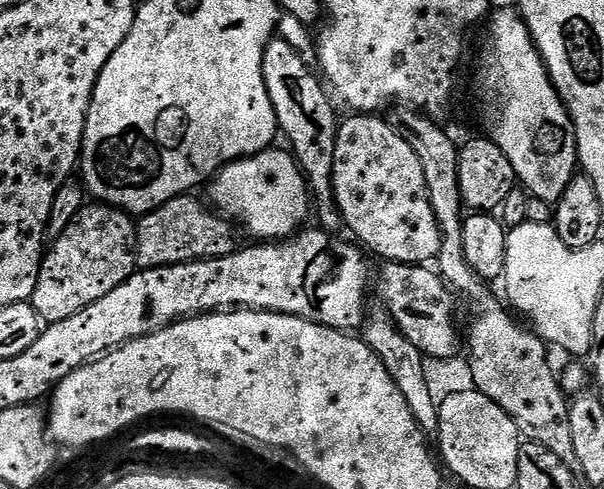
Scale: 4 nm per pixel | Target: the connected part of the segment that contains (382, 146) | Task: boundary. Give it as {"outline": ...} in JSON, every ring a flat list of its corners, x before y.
{"outline":[[349,116,337,127,335,160,333,161,333,195,341,213,341,221,354,234,352,237,366,251,378,254,385,262,402,264,429,264,441,250,441,229,437,227,435,212,427,196,427,180,423,180,423,164,381,116]]}

